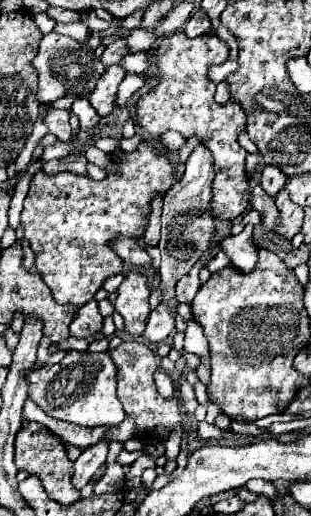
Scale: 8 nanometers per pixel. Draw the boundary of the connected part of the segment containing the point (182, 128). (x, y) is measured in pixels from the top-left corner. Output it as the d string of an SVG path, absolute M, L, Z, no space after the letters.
M175 32L161 40L161 46L153 54L153 62L159 68L159 84L151 94L141 96L137 104L137 124L143 134L163 134L177 130L185 138L199 136L209 146L215 158L213 180L213 214L221 220L235 220L249 210L249 178L245 172L247 152L239 146L237 136L245 130L245 112L235 102L221 106L215 102L215 84L207 78L207 70L213 64L221 64L229 58L229 46L215 34L203 34L187 38L183 32Z

